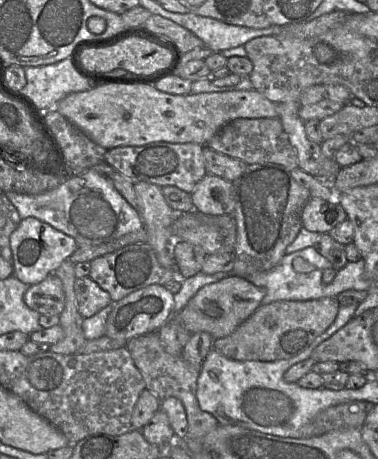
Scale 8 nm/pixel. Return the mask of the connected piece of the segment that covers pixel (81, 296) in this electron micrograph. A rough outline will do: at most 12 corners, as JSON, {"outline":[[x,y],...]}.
{"outline":[[89,276],[76,279],[74,292],[83,318],[111,303],[110,294]]}

